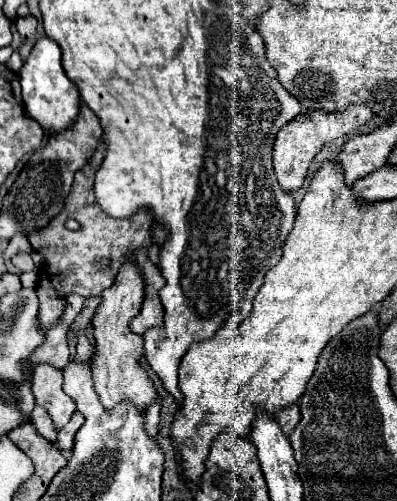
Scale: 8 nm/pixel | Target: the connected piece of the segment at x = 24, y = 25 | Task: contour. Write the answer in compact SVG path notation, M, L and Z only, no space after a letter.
M24 16L24 18L16 18L16 28L20 36L24 38L32 38L36 32L36 18L34 16Z

